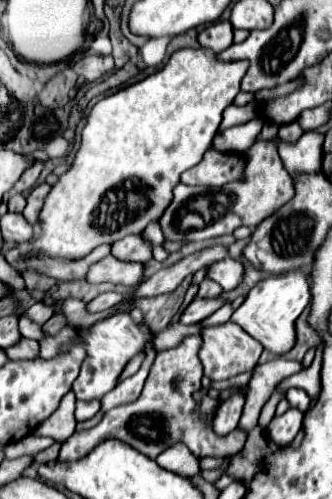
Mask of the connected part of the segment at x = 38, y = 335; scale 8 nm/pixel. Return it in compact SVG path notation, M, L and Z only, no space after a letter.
M21 314L21 334L27 336L27 338L35 338L35 340L41 340L43 338L41 326L35 324L33 320L29 320L25 314Z

